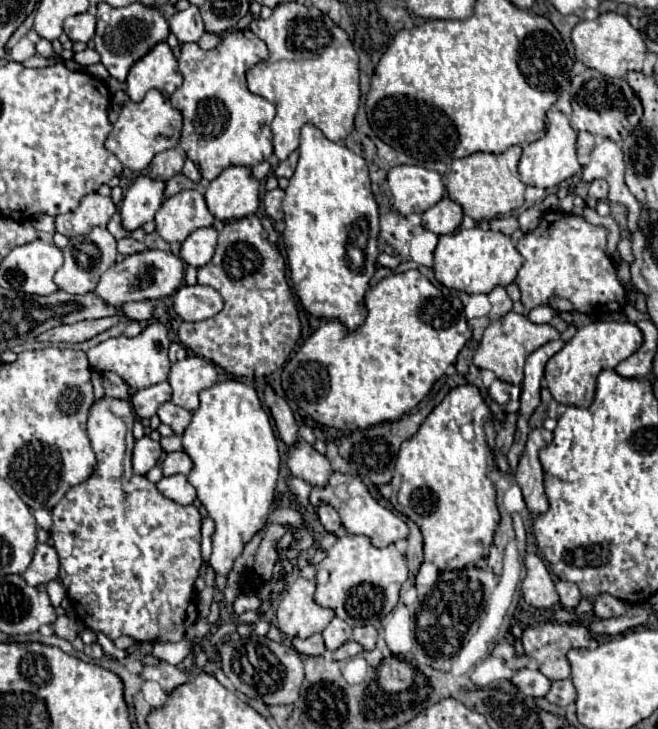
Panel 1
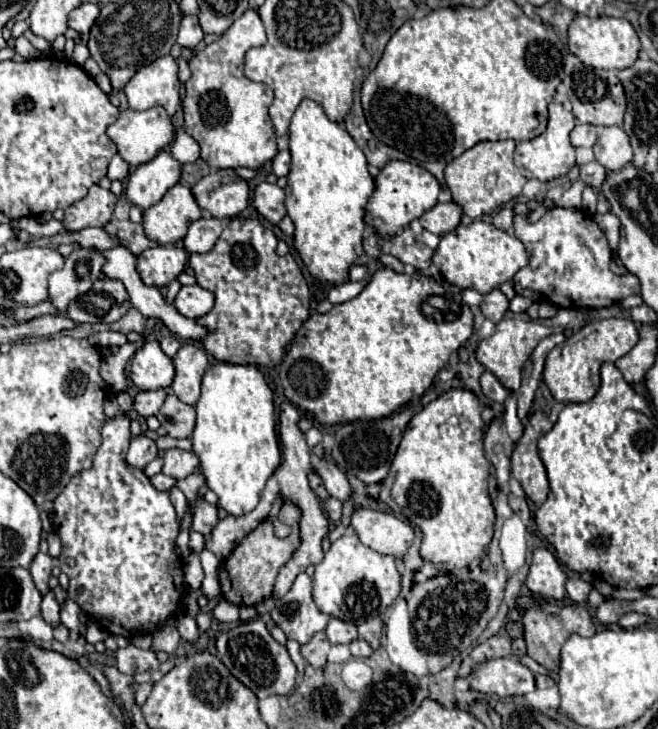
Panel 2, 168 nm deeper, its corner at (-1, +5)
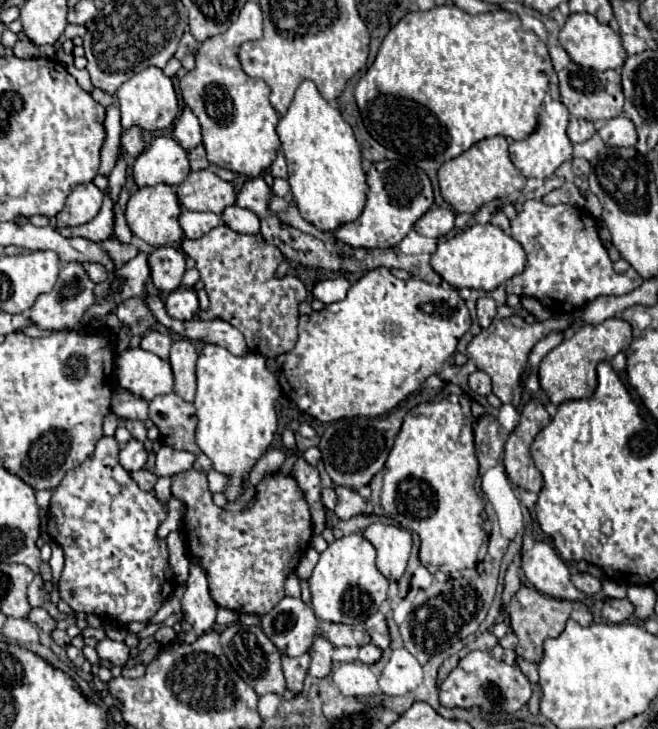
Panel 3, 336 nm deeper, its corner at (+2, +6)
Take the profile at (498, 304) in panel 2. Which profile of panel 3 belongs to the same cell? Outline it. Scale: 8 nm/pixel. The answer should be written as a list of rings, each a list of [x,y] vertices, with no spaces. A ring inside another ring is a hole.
[[[484,296],[484,298],[478,298],[478,322],[482,328],[488,328],[490,322],[494,320],[496,316],[496,302],[490,298],[490,296]]]

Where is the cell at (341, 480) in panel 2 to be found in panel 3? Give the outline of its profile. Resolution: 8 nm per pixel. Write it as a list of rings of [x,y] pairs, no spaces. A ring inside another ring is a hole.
[[[332,484],[332,488],[338,494],[338,504],[334,510],[338,518],[348,520],[356,514],[370,514],[370,508],[366,506],[366,502],[360,498],[360,494],[356,490],[346,488],[346,486],[338,486],[338,484]]]

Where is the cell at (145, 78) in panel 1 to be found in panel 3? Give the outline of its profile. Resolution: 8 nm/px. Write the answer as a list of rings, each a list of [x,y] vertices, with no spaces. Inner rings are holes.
[[[148,66],[146,70],[134,74],[130,80],[126,80],[118,92],[118,104],[120,104],[120,112],[122,112],[122,128],[130,128],[130,126],[140,126],[144,132],[154,132],[154,130],[164,130],[168,126],[172,126],[172,122],[178,118],[178,98],[174,92],[174,84],[172,80],[156,66]]]

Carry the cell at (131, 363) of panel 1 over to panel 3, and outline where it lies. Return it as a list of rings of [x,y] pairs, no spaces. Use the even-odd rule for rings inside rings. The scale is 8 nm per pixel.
[[[128,348],[116,358],[116,378],[124,390],[144,400],[168,394],[174,388],[170,362],[142,348]]]

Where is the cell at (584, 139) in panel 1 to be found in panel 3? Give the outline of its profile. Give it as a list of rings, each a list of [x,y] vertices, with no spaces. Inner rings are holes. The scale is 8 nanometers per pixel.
[[[572,118],[572,120],[570,120],[570,126],[568,126],[568,138],[570,138],[572,144],[586,142],[586,140],[590,140],[594,134],[596,134],[596,128],[594,128],[592,122],[582,120],[582,118]]]

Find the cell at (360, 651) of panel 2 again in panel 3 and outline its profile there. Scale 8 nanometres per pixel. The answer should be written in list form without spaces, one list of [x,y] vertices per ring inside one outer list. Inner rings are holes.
[[[366,644],[366,646],[360,646],[360,654],[358,654],[358,660],[364,662],[364,664],[374,664],[378,662],[382,656],[382,650],[376,648],[374,644]]]

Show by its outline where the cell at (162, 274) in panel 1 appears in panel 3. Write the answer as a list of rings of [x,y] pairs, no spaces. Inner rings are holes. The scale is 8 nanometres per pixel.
[[[172,246],[154,248],[148,256],[148,266],[152,268],[154,286],[162,292],[172,292],[180,286],[186,272],[186,256]]]

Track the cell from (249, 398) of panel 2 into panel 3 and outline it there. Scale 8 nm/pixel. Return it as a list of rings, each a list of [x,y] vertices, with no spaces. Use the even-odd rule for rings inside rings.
[[[206,344],[200,350],[198,356],[198,366],[196,366],[196,376],[198,376],[198,388],[196,388],[196,400],[194,406],[198,410],[198,426],[196,426],[196,444],[198,448],[212,460],[212,468],[228,478],[228,486],[224,490],[224,496],[228,502],[236,502],[244,488],[242,482],[248,480],[254,464],[260,460],[260,456],[268,450],[268,446],[274,440],[276,432],[276,400],[281,396],[280,386],[272,372],[266,368],[266,360],[261,354],[248,353],[245,356],[234,356],[222,346]]]

